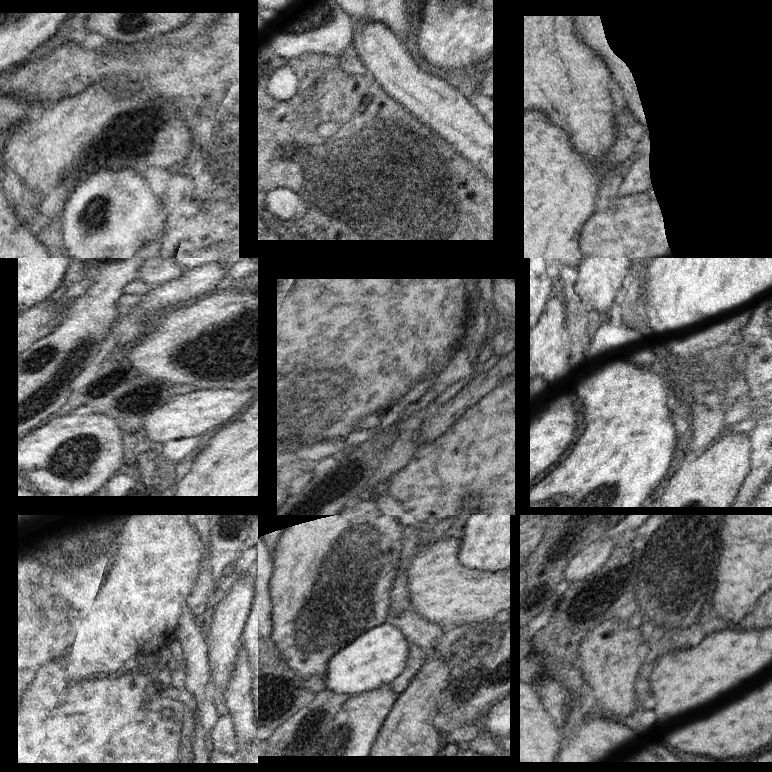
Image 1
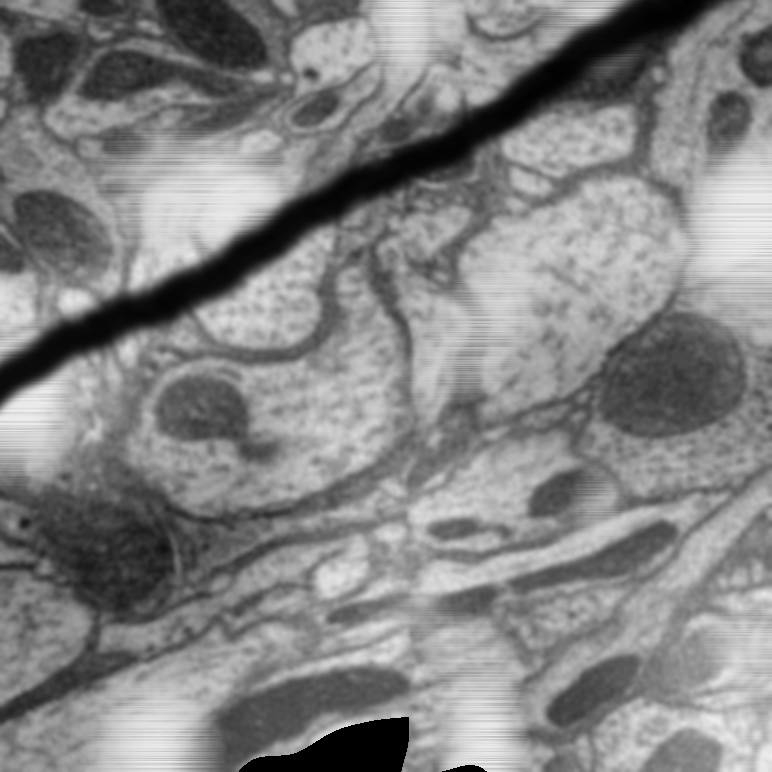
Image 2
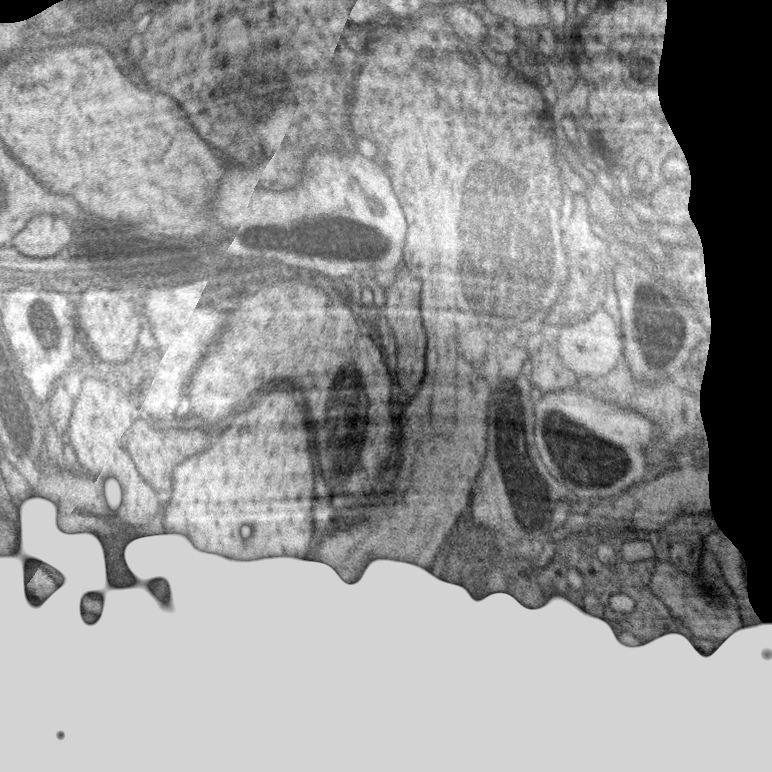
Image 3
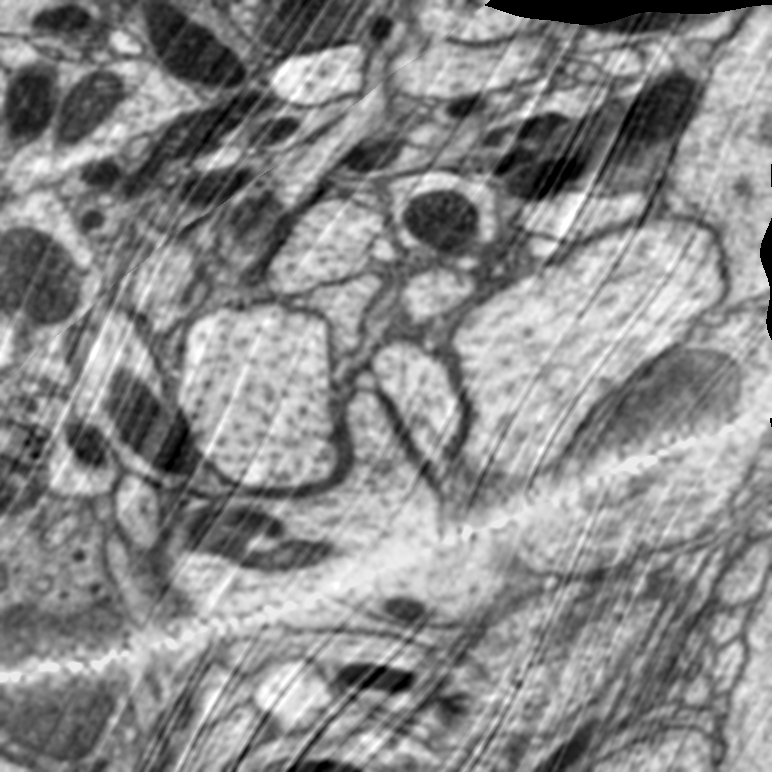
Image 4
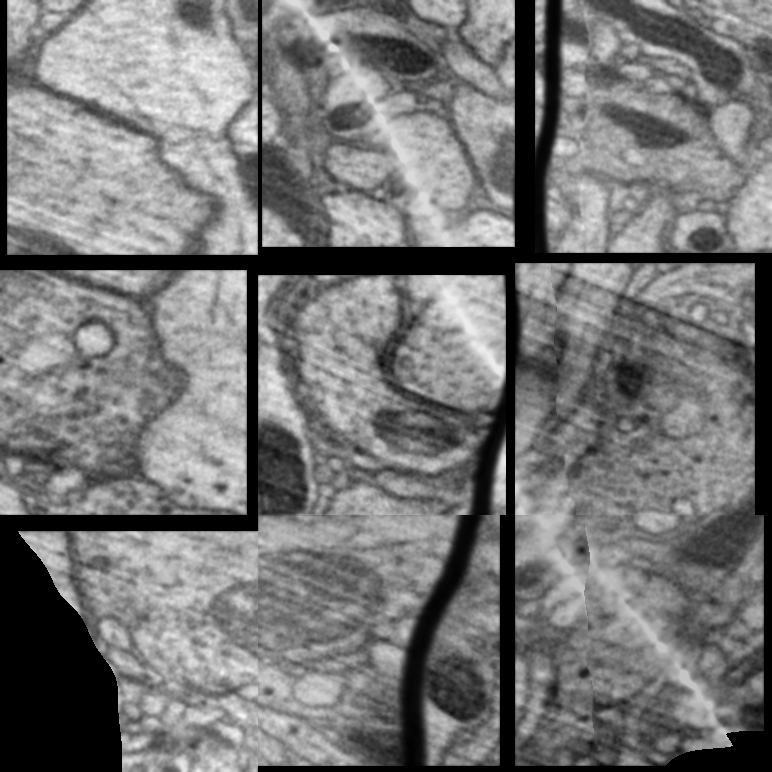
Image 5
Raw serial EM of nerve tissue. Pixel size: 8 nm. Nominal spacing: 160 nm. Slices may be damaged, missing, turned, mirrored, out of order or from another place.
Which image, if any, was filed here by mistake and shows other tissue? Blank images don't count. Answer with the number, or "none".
none

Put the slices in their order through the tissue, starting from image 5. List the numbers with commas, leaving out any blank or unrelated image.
5, 3, 1, 4, 2

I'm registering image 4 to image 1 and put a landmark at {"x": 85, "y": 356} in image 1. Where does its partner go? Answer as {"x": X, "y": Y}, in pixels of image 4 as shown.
{"x": 505, "y": 121}

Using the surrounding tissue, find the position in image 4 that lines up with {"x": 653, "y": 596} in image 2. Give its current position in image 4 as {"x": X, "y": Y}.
{"x": 612, "y": 652}

